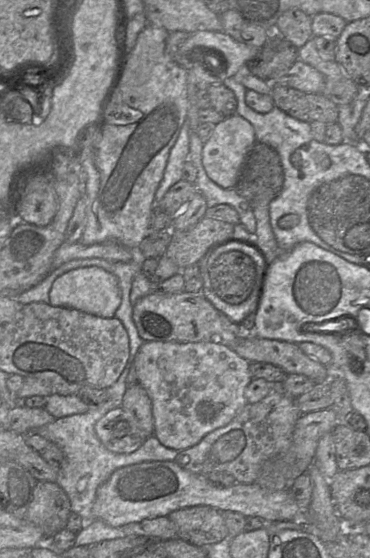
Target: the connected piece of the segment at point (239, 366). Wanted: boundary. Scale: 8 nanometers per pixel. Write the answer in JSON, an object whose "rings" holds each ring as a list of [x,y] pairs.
{"rings":[[[216,339],[145,341],[135,356],[134,367],[139,384],[152,400],[154,435],[163,445],[178,451],[227,425],[248,403],[244,391],[253,379],[250,362]]]}

